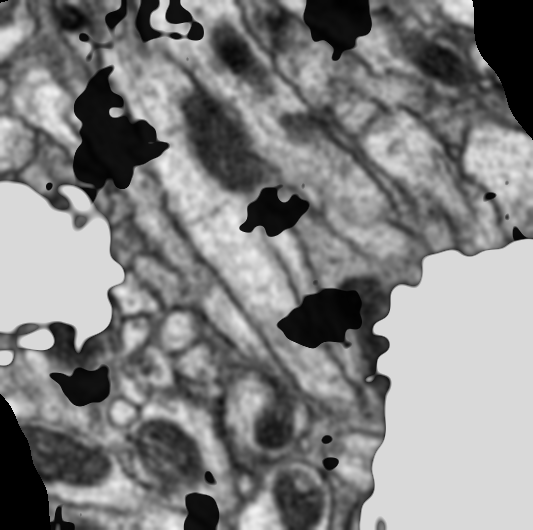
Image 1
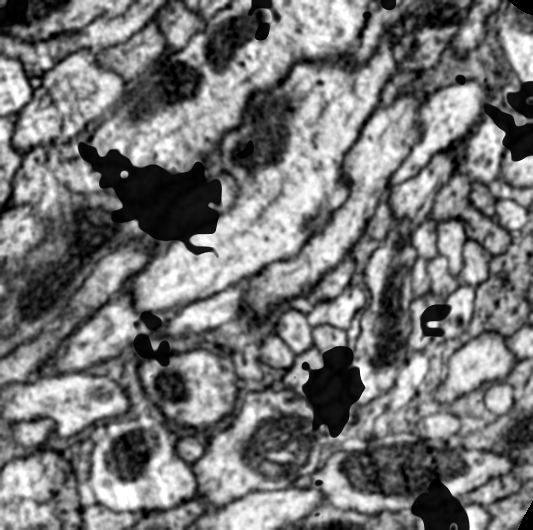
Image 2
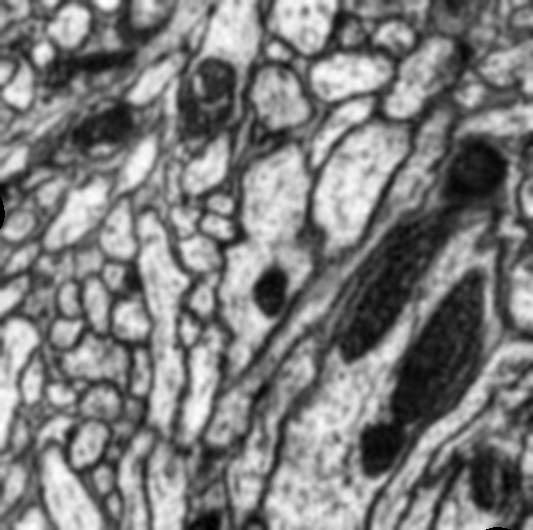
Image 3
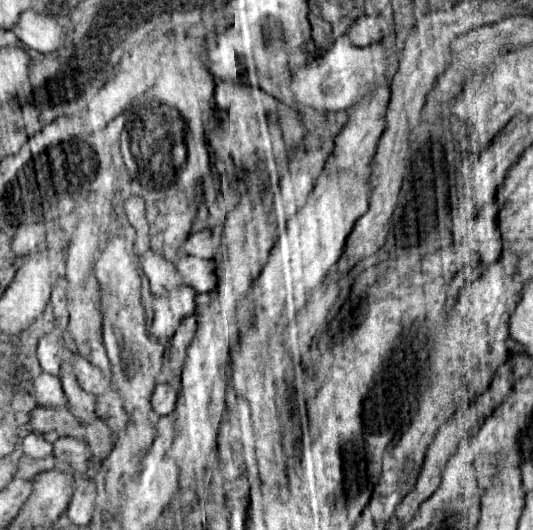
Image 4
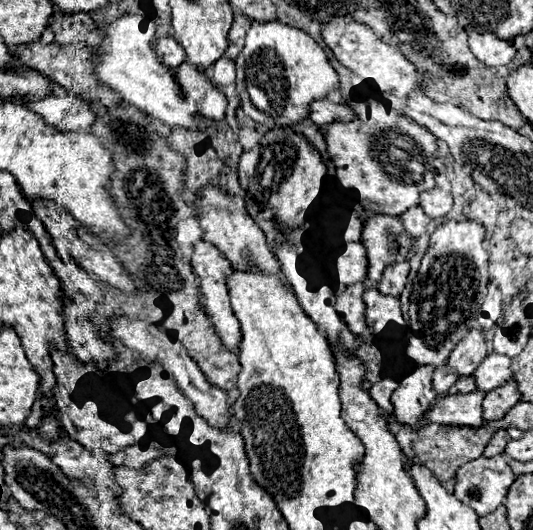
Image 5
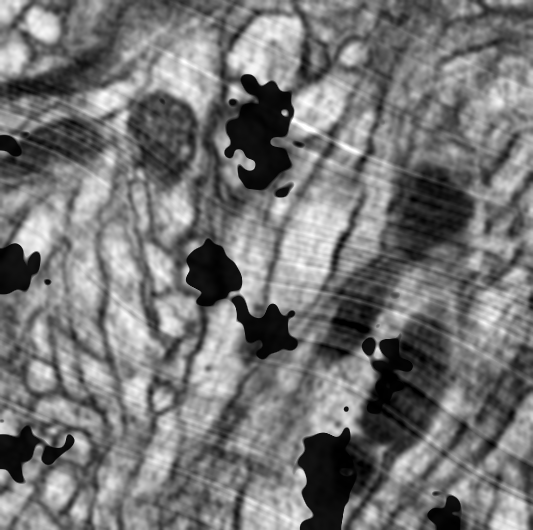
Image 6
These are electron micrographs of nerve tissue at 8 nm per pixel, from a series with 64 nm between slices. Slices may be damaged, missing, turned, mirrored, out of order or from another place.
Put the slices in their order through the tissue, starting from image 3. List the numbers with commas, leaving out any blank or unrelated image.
3, 6, 4, 2, 1, 5

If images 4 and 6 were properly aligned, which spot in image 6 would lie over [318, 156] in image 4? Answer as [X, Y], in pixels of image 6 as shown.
[298, 182]

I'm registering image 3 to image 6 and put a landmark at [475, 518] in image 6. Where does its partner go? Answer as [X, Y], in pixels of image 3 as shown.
[504, 469]

